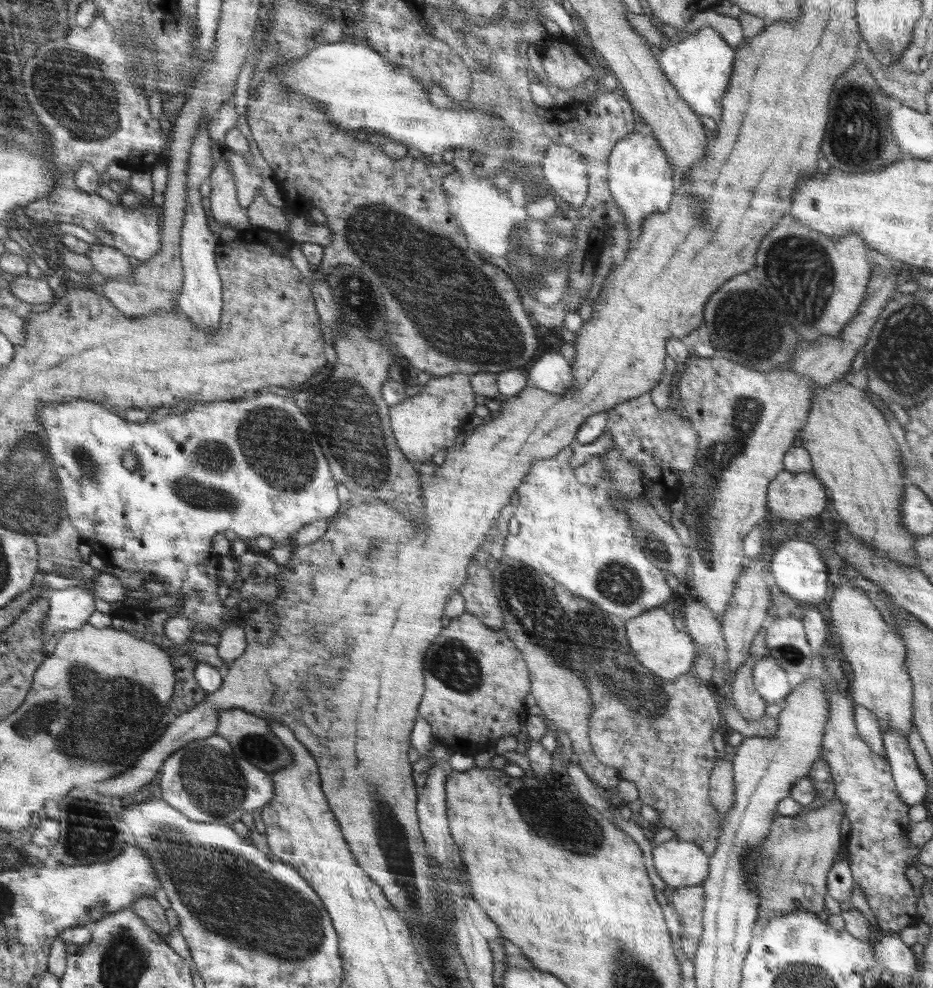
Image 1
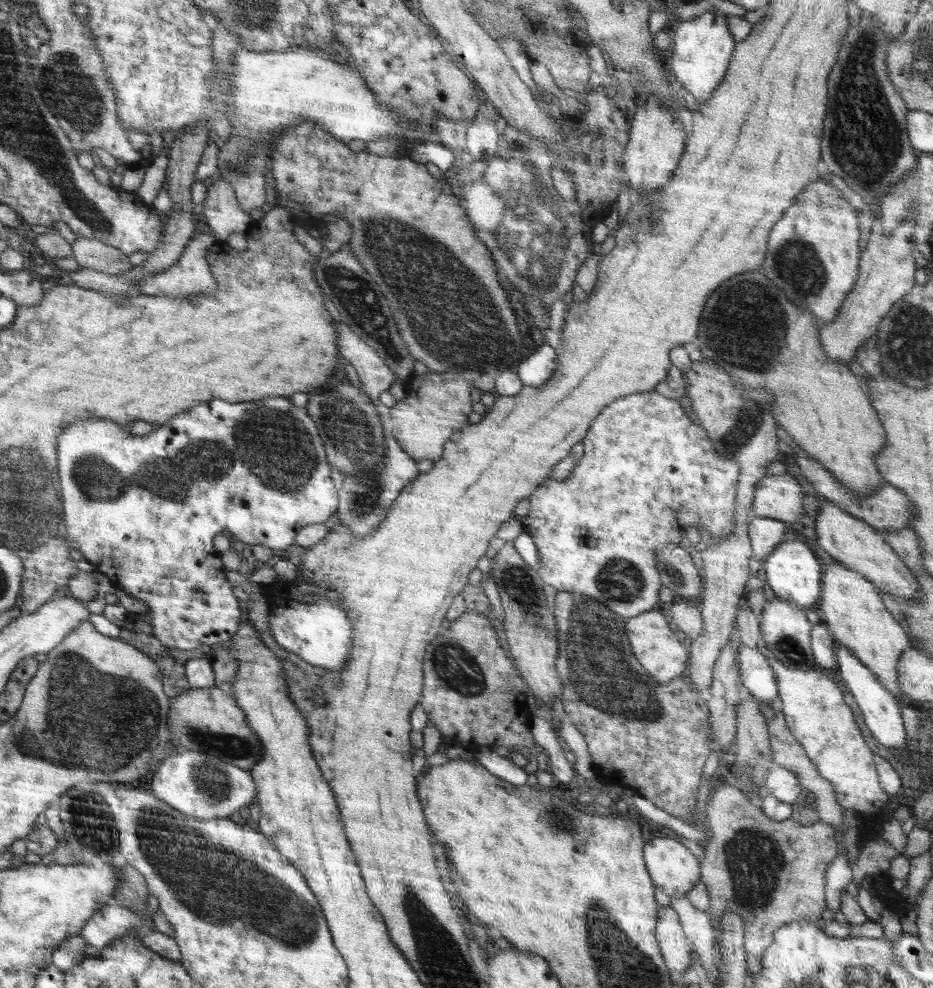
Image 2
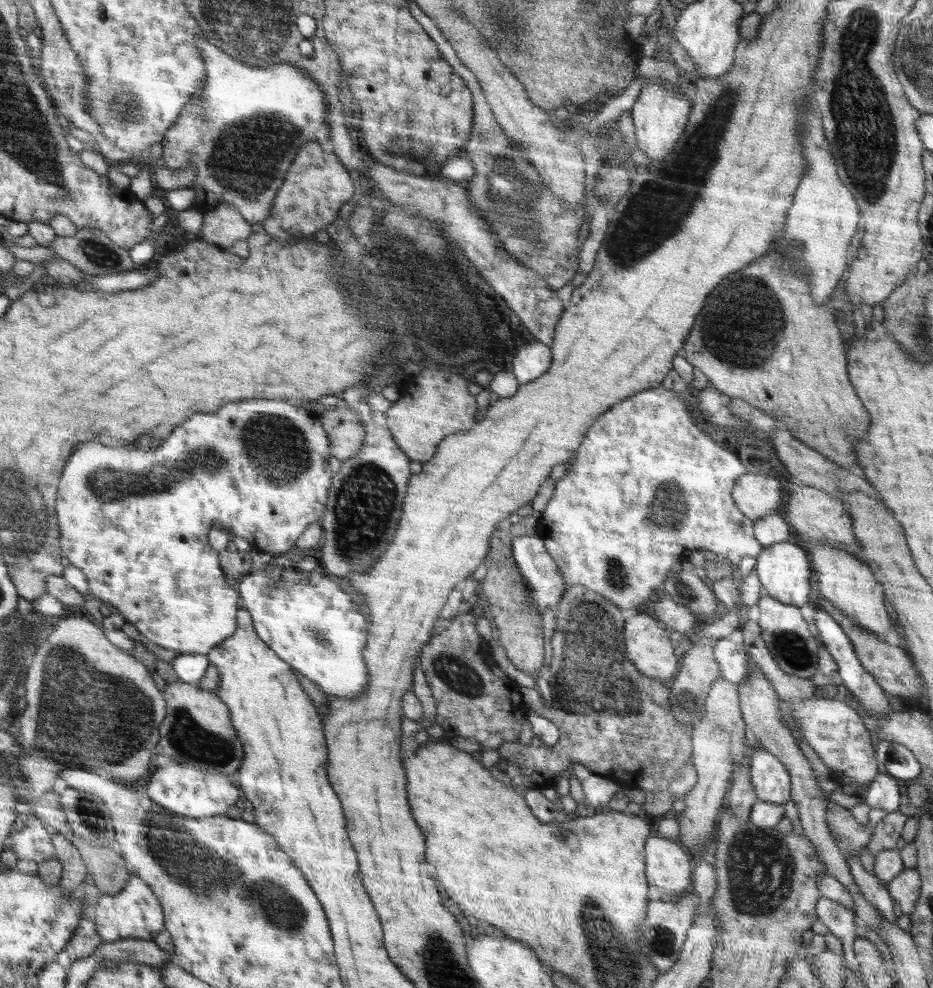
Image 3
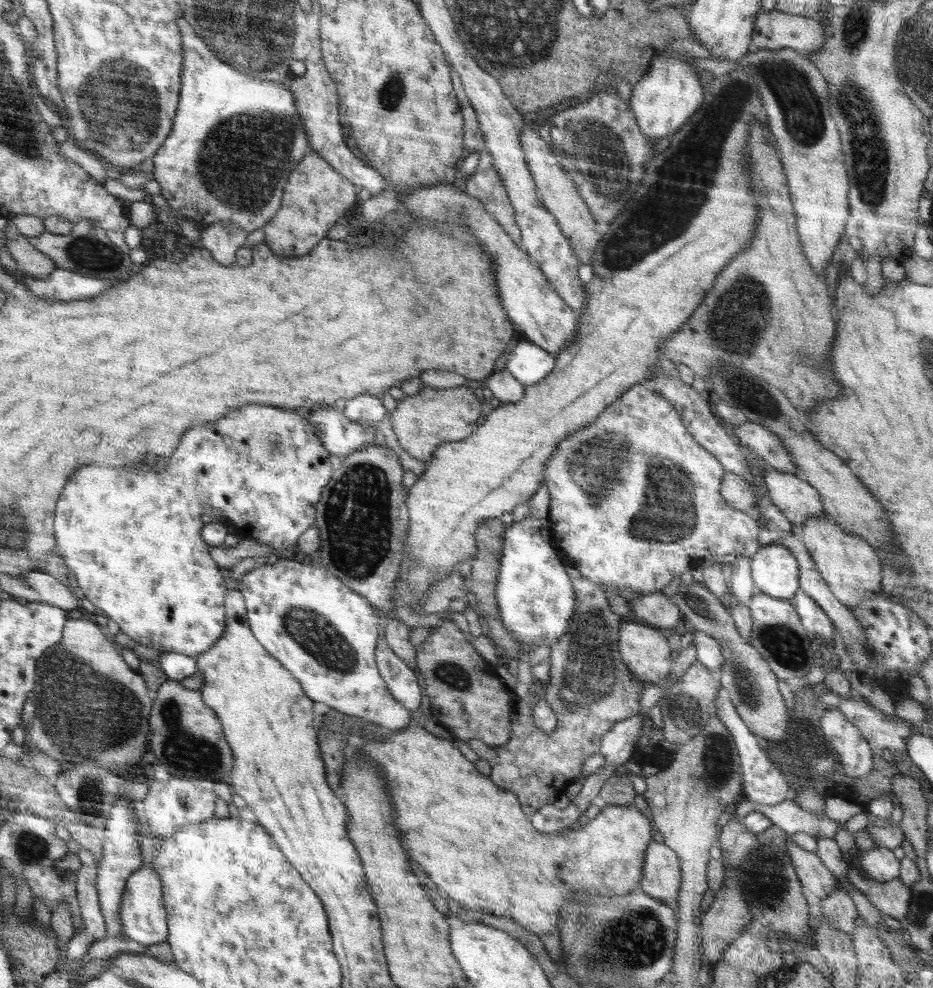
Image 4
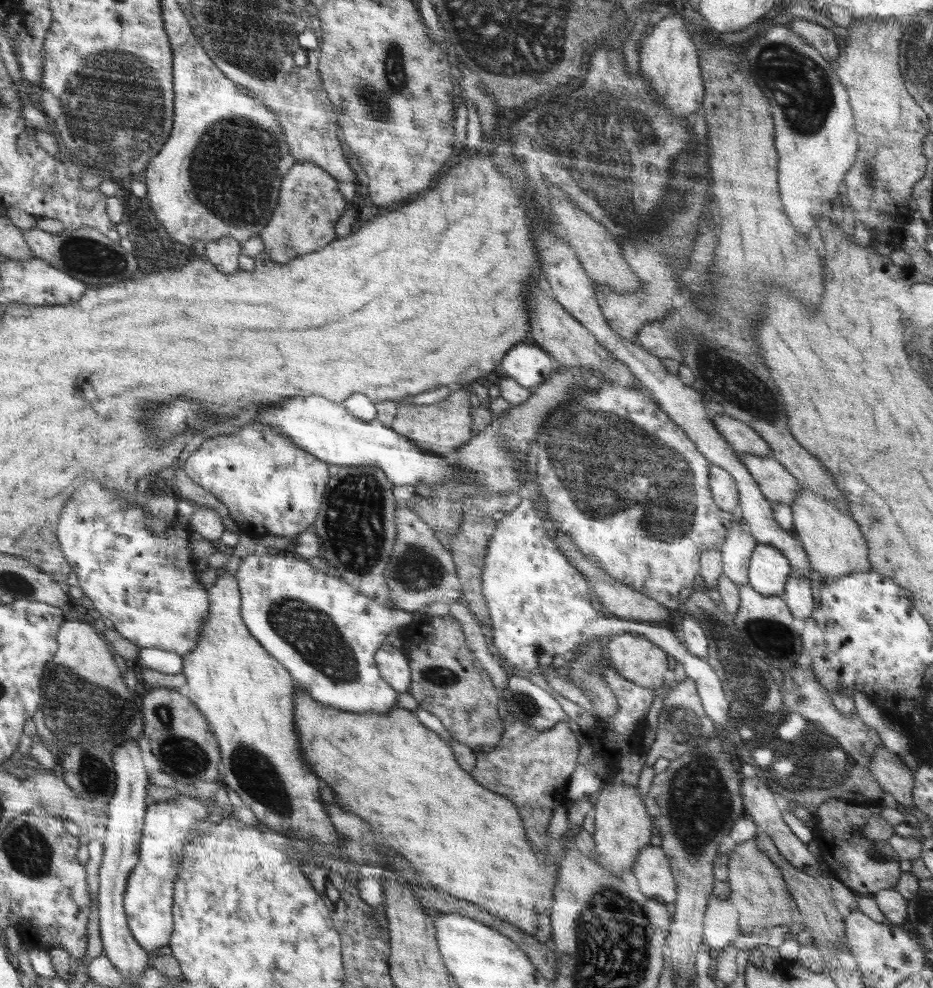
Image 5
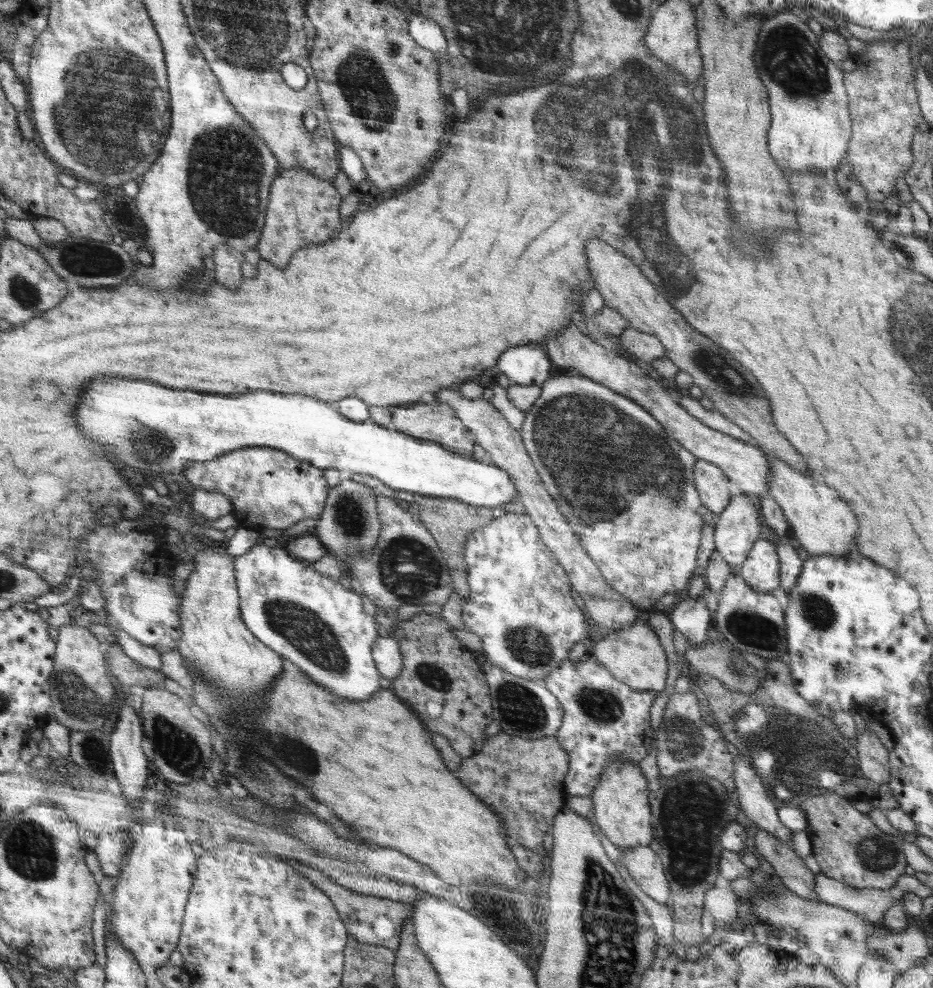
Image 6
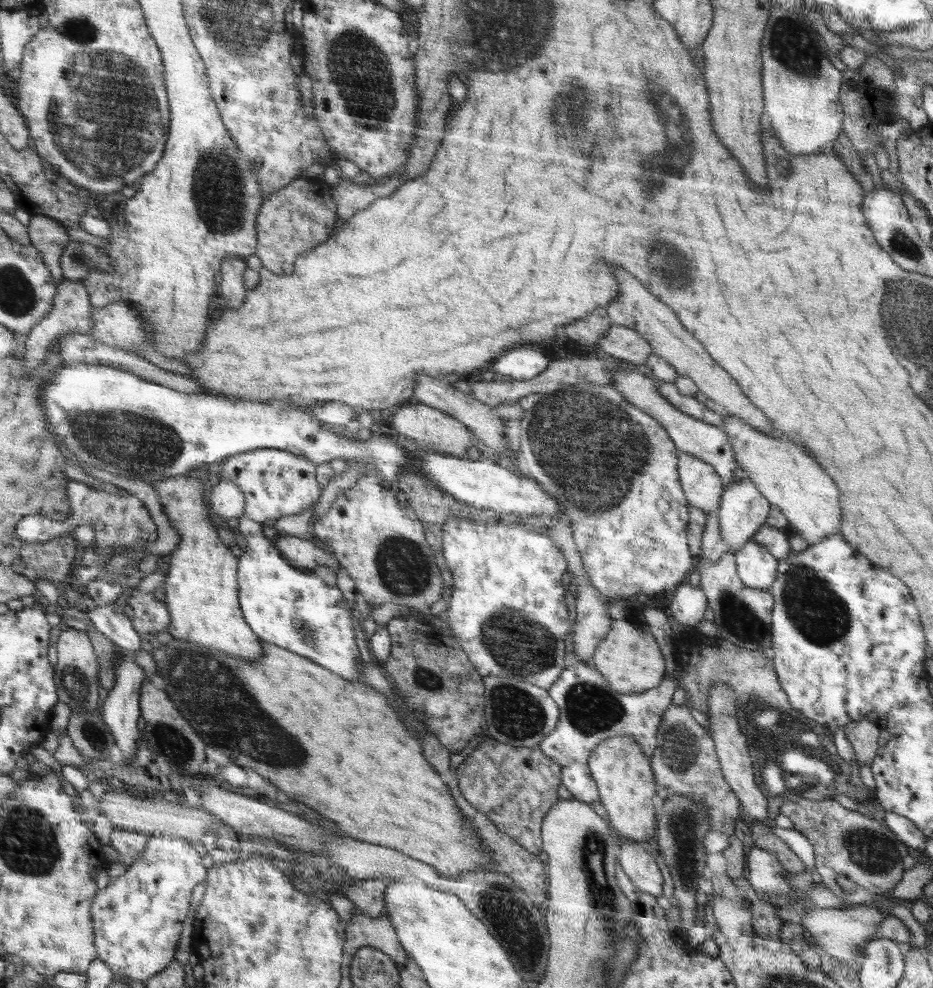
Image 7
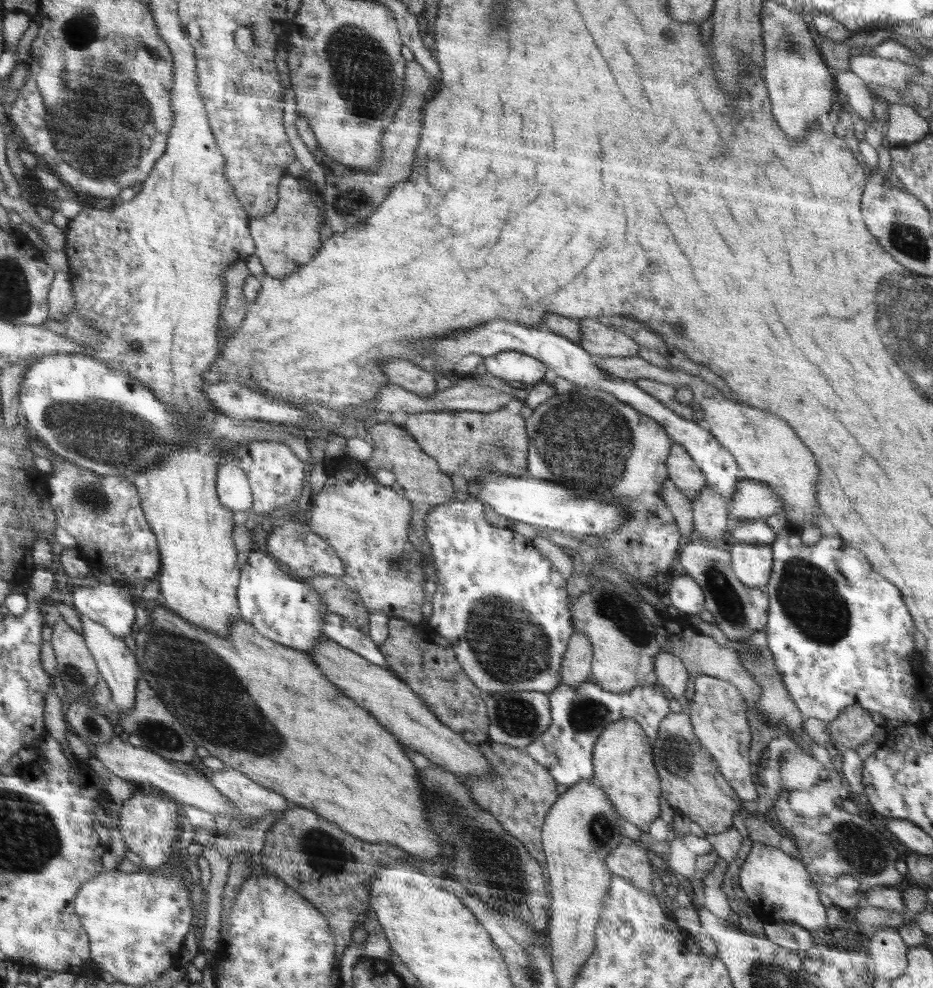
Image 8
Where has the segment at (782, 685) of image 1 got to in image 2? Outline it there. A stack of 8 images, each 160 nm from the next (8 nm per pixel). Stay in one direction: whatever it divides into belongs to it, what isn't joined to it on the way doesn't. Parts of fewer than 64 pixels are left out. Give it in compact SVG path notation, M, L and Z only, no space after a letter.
M742 645L741 680L756 700L771 702L778 696L778 682L772 667L763 654L755 648Z

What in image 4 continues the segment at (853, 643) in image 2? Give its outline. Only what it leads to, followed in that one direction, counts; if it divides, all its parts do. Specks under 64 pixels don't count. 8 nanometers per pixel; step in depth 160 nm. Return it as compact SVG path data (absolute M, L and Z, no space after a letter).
M812 515L803 522L802 540L827 587L842 604L855 607L882 591L881 560L866 539L847 533L828 515Z

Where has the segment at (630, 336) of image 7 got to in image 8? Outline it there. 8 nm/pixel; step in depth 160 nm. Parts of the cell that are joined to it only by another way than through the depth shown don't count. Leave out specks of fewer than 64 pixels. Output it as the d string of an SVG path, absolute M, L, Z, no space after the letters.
M594 319L578 320L582 324L582 336L579 345L584 347L592 356L600 358L631 357L637 354L641 347L629 336L616 329L606 327Z

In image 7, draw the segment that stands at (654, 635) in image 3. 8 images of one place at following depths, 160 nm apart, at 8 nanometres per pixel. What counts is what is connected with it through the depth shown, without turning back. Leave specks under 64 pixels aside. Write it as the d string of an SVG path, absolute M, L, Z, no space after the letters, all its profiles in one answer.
M632 597L610 598L609 613L613 617L612 630L601 640L589 661L620 693L638 693L659 687L666 674L666 660L648 621L645 619L646 601Z

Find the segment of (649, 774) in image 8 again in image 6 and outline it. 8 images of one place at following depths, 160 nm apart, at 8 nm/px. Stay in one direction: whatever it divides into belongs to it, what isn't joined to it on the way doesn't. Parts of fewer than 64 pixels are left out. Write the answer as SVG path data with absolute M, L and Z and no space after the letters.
M622 755L609 762L596 791L591 796L593 808L591 814L610 842L624 852L632 847L641 847L652 842L652 828L650 828L650 807L648 806L648 788L646 777L636 763L627 761Z

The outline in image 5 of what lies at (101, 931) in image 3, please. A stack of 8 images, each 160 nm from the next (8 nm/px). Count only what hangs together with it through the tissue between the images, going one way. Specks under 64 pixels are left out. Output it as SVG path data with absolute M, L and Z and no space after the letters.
M180 796L179 801L162 800L152 802L146 812L145 836L141 840L140 860L129 876L124 896L124 907L133 937L147 953L169 944L173 935L173 903L177 874L183 859L188 828L210 820L211 808L200 800Z

